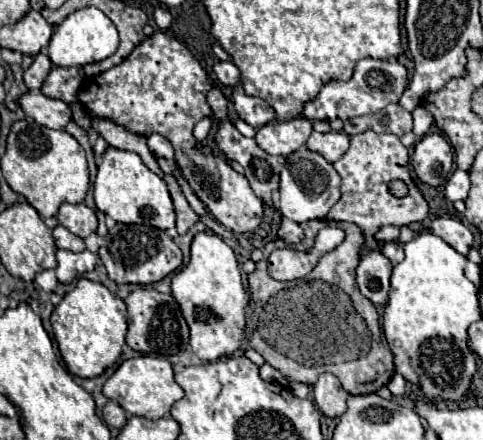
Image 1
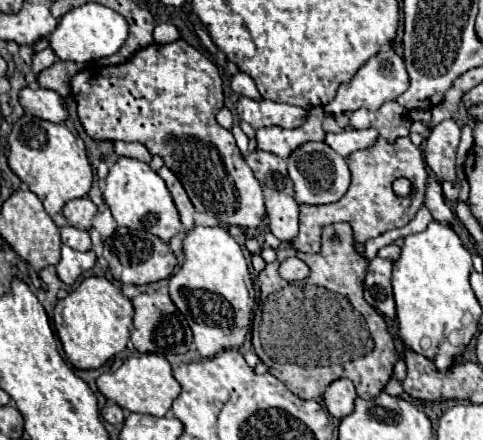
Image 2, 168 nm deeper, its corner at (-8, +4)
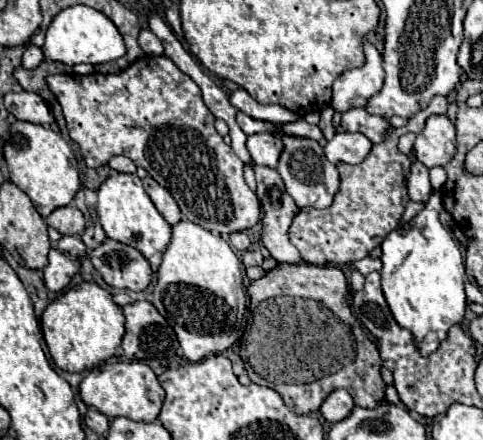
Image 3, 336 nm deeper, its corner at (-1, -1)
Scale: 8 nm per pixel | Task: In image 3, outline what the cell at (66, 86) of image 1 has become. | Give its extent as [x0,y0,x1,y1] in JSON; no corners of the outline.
[13,61,73,103]

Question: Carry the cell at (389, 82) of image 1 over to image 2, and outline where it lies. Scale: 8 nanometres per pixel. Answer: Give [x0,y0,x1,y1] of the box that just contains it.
[324,48,408,116]

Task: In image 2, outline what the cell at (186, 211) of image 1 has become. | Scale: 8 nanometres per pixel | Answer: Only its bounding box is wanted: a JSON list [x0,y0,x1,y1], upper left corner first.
[158,166,196,230]

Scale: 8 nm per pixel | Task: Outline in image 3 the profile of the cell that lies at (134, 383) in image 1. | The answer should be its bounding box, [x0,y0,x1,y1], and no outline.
[79,361,165,421]

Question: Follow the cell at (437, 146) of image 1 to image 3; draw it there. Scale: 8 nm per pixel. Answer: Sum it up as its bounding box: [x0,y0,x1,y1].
[415,115,457,167]

